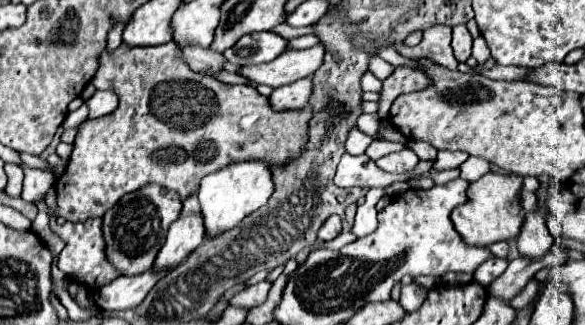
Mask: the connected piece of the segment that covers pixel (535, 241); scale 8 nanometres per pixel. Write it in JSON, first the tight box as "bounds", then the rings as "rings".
{"bounds":[517,182,555,260],"rings":[[[541,182],[535,196],[537,196],[537,210],[525,214],[525,222],[517,238],[519,254],[531,260],[543,258],[555,244],[555,238],[551,236],[545,222],[545,216],[549,214],[549,184]]]}

